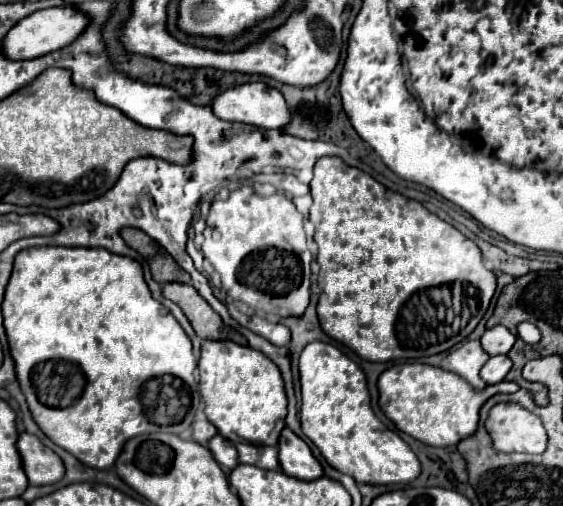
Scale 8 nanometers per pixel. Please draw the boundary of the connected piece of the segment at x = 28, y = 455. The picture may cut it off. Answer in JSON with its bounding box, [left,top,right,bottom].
[16,432,64,484]

